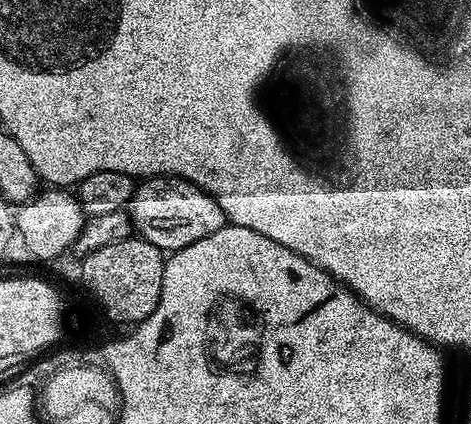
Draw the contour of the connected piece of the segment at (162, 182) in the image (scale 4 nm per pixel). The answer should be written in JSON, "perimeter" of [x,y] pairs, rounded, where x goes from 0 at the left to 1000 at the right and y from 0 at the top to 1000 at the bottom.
{"perimeter":[[[393,420],[304,422],[268,493],[280,507],[287,550],[350,594],[395,585],[395,575],[412,575],[412,566],[429,566],[429,557],[446,557],[480,528],[471,491],[463,491],[459,474]]]}

